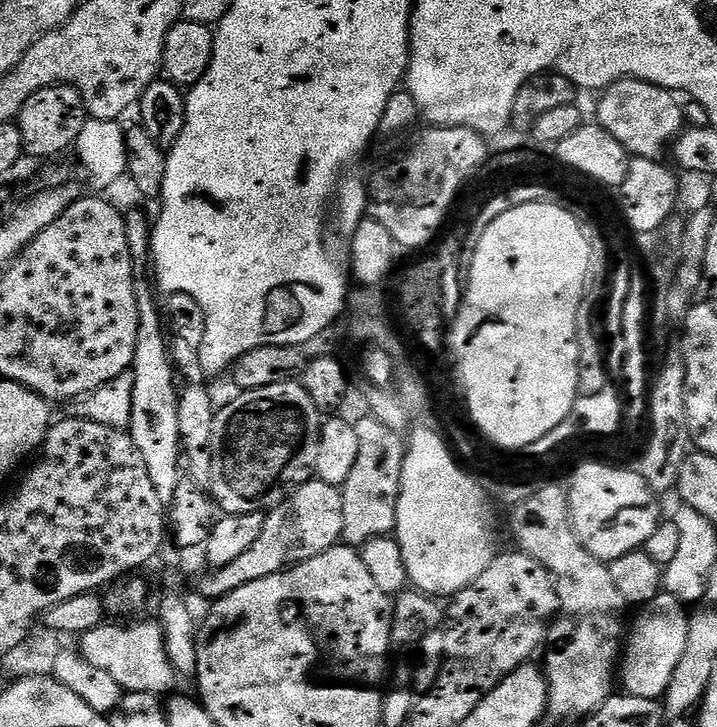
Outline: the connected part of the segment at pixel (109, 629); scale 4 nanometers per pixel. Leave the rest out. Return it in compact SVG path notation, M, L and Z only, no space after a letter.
M155 619L132 624L129 628L119 628L116 624L102 622L94 630L79 637L78 644L79 655L84 656L91 667L98 666L98 670L106 670L106 674L110 674L110 678L114 678L114 682L118 682L118 686L125 693L168 694L178 683L174 666L166 654L164 630Z

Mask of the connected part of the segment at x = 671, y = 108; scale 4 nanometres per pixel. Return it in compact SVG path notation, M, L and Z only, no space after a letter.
M619 80L603 89L600 105L596 108L595 123L605 128L628 152L629 157L660 160L669 151L676 137L684 131L684 104L677 93L659 88L645 80Z

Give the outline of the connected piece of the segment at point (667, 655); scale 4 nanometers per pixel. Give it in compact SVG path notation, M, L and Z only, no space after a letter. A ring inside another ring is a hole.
M667 594L655 596L637 612L640 613L633 624L631 621L630 631L622 648L622 667L618 676L621 681L624 679L623 691L627 695L660 700L666 686L670 686L670 678L674 678L682 650L686 650L689 613L684 604Z

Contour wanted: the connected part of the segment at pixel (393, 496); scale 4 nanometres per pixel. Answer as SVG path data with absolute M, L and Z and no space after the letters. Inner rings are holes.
M371 414L355 421L358 430L358 462L342 485L342 540L348 546L363 546L396 530L396 507L405 453L405 437Z

